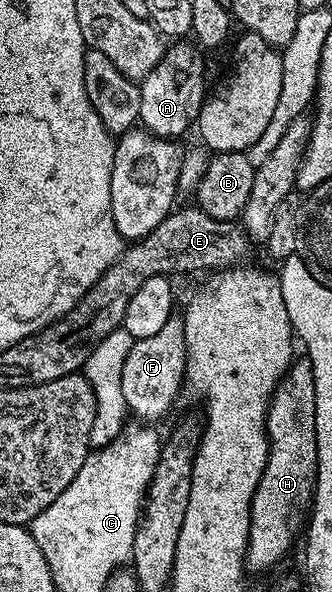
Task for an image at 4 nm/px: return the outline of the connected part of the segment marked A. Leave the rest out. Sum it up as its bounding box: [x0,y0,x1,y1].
[139,43,207,139]

